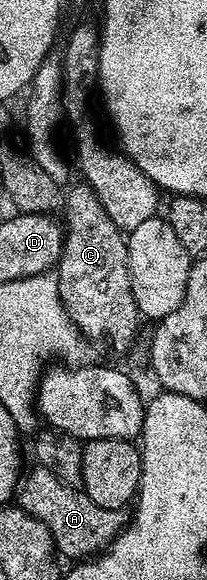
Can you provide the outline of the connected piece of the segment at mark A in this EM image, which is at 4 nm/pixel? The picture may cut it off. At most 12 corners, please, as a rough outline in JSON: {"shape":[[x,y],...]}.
{"shape":[[36,465],[16,501],[63,558],[89,559],[124,528],[121,509]]}

